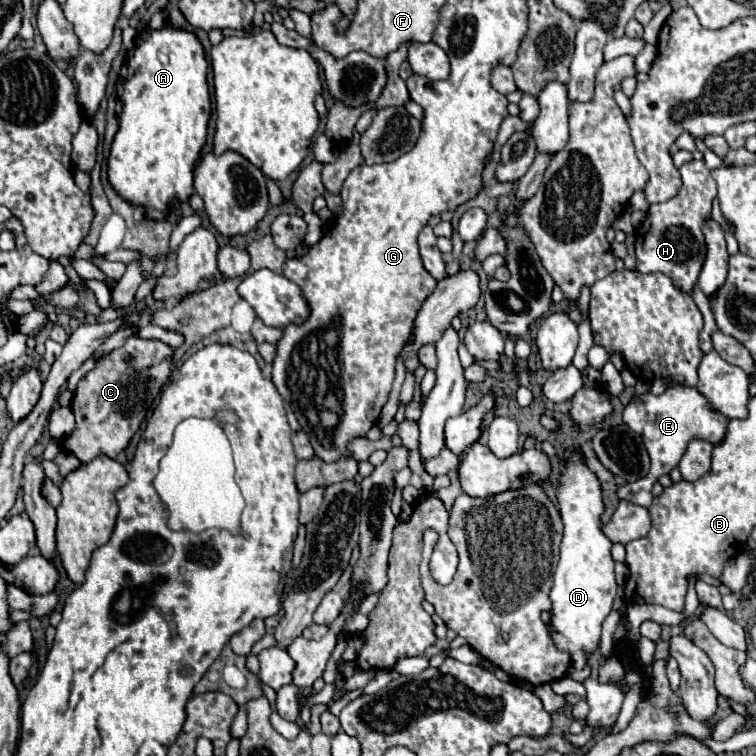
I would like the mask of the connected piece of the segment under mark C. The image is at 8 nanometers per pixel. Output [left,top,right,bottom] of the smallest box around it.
[62,334,172,464]

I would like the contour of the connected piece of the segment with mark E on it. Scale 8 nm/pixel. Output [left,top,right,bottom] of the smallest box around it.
[618,384,728,508]

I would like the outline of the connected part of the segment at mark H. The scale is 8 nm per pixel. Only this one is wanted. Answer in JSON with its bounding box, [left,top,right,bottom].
[636,160,716,294]

